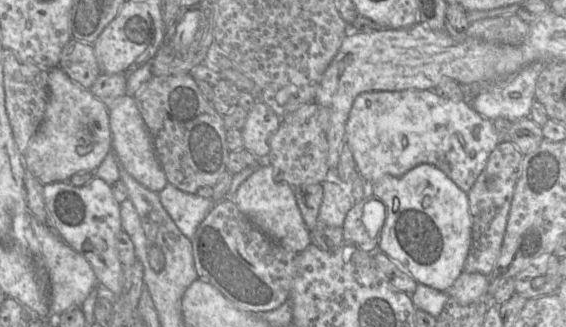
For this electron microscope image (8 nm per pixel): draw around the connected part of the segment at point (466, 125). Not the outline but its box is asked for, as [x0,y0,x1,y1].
[345,88,503,193]

